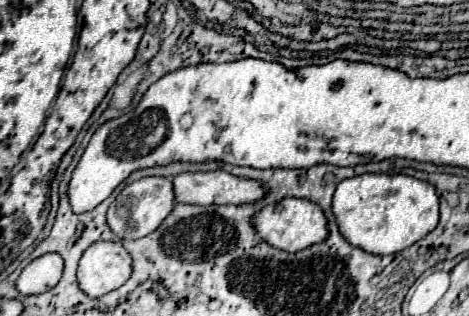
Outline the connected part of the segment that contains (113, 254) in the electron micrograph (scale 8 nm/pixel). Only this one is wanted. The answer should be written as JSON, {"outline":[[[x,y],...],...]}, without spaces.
{"outline":[[[94,242],[78,266],[78,284],[92,296],[100,298],[120,288],[132,274],[132,258],[120,242]]]}

